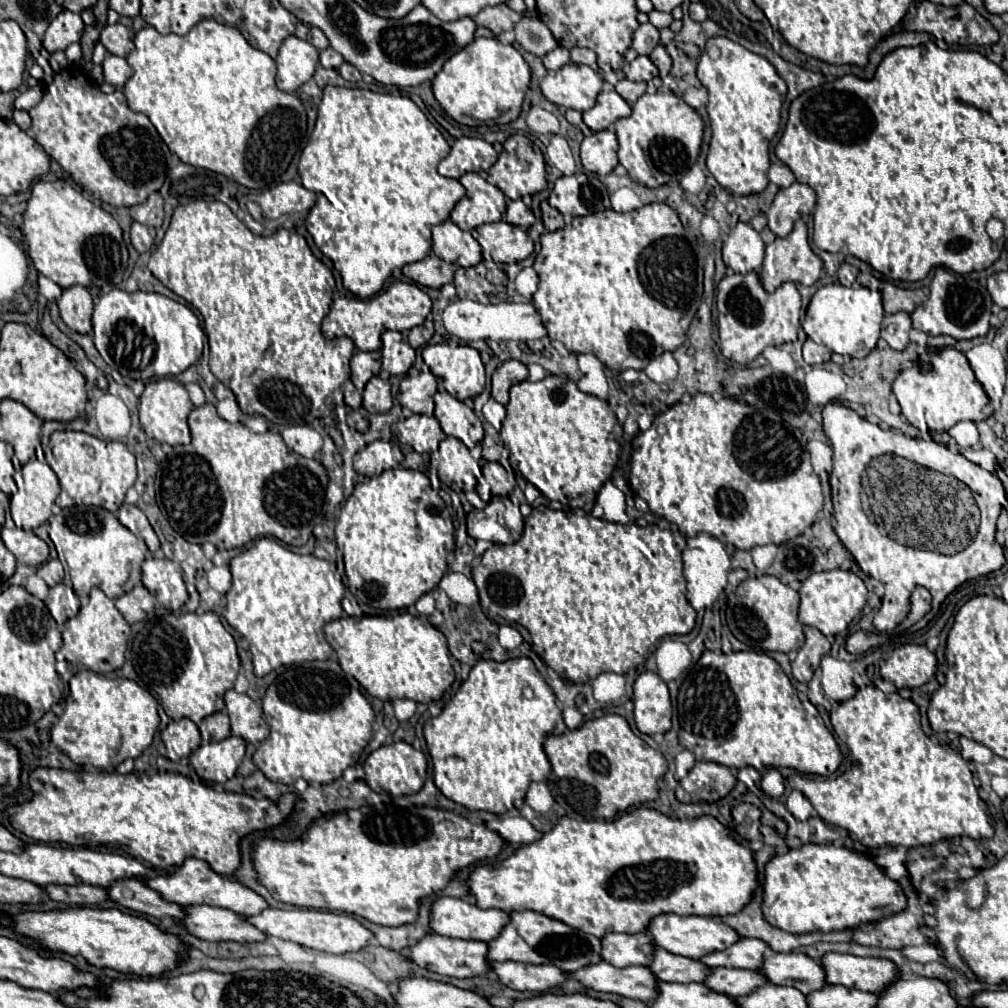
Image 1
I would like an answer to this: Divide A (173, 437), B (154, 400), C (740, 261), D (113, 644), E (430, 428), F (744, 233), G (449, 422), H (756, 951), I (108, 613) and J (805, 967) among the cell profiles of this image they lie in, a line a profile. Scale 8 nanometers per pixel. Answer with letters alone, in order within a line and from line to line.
A B
C F
D I
E
G
H
J

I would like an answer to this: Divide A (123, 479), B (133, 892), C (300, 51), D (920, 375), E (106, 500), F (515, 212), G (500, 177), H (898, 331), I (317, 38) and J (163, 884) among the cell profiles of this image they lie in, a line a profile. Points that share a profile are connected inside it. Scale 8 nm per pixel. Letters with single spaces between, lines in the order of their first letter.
A E
B
C
D
F
G
H
I
J

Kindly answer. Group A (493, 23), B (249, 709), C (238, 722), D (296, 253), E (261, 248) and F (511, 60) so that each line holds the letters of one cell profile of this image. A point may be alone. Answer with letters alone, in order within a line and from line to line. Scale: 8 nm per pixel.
A
B C
D E
F

